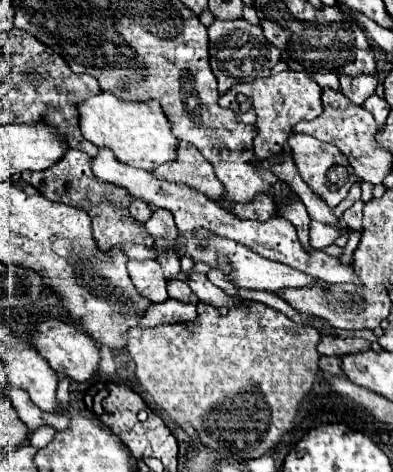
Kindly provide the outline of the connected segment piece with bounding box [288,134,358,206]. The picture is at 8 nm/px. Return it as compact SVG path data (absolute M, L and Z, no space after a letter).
M292 134L288 138L288 144L292 148L292 154L294 154L294 162L300 170L300 176L304 178L304 182L322 198L326 200L330 206L336 206L340 204L348 190L352 188L352 184L358 182L348 158L332 144L326 144L322 140L316 140L314 136L308 136L308 134Z

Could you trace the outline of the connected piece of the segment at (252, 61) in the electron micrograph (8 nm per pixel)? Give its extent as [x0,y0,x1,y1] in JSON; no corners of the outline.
[208,20,280,94]

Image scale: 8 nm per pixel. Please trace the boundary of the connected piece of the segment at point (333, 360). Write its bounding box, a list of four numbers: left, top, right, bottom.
[320,356,342,374]

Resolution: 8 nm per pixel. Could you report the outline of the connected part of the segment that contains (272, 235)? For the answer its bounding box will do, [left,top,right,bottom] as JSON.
[92,148,358,284]

